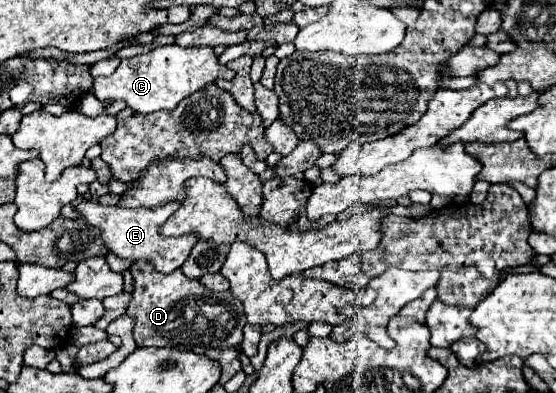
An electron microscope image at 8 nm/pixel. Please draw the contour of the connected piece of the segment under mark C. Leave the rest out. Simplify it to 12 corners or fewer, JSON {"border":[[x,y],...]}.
{"border":[[160,46],[94,80],[100,102],[172,110],[212,84],[212,48]]}

